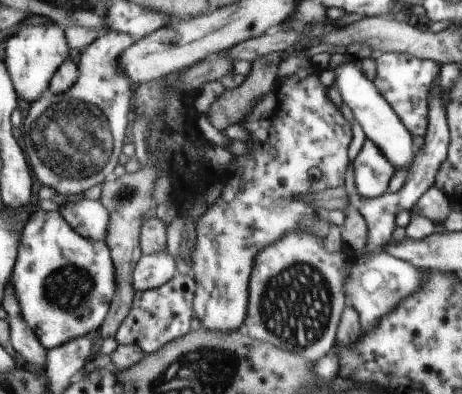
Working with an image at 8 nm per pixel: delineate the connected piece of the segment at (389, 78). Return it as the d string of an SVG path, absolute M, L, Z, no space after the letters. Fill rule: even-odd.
M382 53L374 58L376 63L375 87L383 95L396 116L407 127L411 136L424 136L427 132L429 122L426 122L426 94L428 88L432 86L434 78L437 78L439 71L442 70L436 61L420 59L410 56L407 53Z

